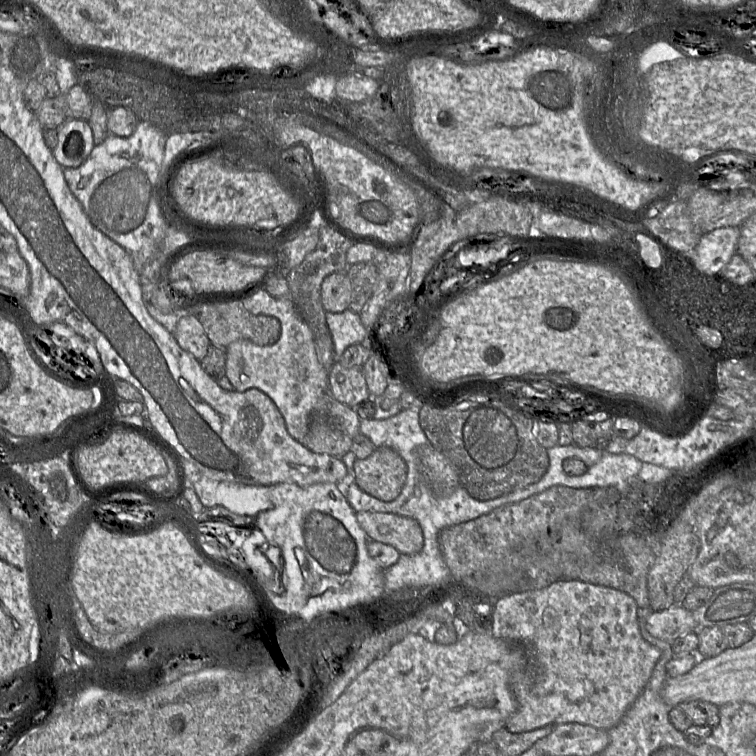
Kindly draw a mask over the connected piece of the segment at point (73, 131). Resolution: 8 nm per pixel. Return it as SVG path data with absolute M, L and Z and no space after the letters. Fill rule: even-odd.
M69 118L58 127L58 143L53 156L61 167L79 167L93 148L93 134L86 120Z

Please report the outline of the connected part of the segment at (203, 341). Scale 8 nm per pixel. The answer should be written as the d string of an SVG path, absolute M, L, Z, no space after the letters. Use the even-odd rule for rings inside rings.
M179 313L174 337L179 346L198 361L206 356L211 345L202 324L190 313Z

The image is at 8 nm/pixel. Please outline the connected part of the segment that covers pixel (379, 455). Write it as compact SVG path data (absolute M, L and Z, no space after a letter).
M388 447L376 448L365 459L354 462L354 480L360 489L384 502L398 497L406 481L407 465Z

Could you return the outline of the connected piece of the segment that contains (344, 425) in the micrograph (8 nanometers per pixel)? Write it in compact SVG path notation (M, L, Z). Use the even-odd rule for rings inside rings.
M326 393L312 411L303 445L314 453L342 458L358 433L360 418L355 409Z

